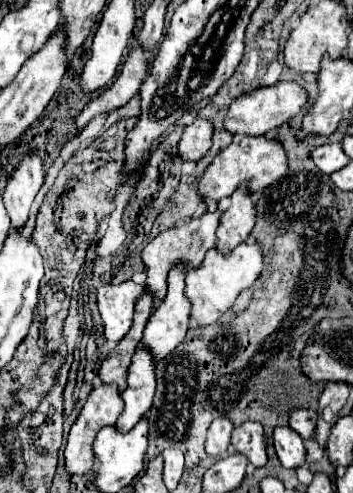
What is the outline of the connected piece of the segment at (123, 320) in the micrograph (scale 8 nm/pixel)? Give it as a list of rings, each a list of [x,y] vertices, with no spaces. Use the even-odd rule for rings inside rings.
[[[126,280],[122,284],[108,284],[98,290],[98,310],[104,322],[104,336],[108,340],[108,346],[114,348],[122,336],[132,326],[134,316],[134,304],[142,296],[144,286],[134,284],[132,280]]]

